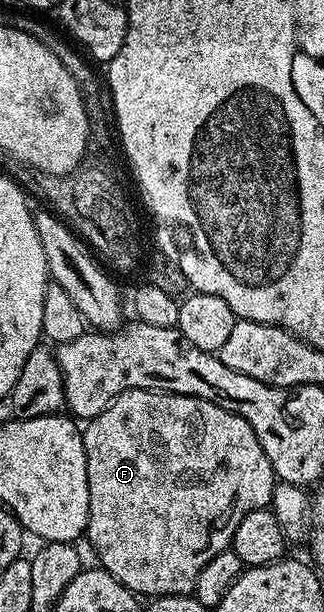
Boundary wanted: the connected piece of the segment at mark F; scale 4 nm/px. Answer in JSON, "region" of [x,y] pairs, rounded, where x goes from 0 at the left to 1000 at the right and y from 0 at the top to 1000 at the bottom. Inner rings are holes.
{"region":[[[386,637],[333,660],[333,667],[321,667],[321,673],[262,691],[253,717],[272,765],[272,856],[262,877],[278,879],[281,895],[302,904],[299,923],[426,974],[596,972],[611,936],[630,928],[630,922],[642,922],[654,908],[679,908],[679,902],[713,897],[741,850],[753,850],[765,837],[824,832],[843,817],[852,792],[846,766],[827,745],[815,745],[815,732],[802,732],[796,708],[778,699],[778,693],[627,650],[506,644],[494,637]]]}

